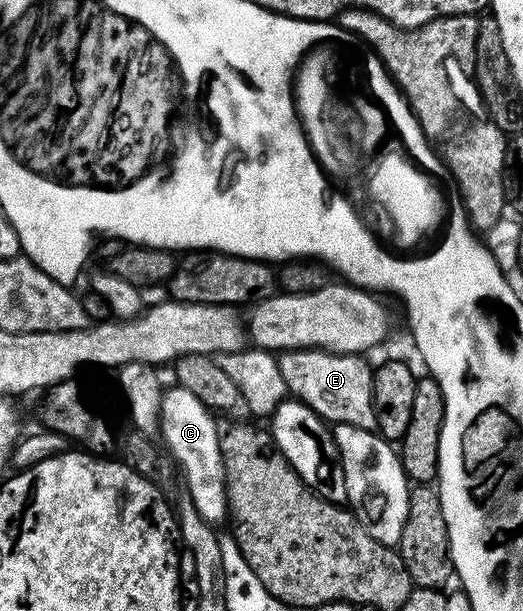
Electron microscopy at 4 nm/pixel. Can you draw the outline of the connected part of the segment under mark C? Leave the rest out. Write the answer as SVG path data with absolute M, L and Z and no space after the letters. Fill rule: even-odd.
M179 387L165 388L160 405L160 419L158 422L159 436L164 436L163 448L170 454L173 462L178 466L182 474L182 481L188 484L187 496L192 506L198 511L198 515L209 526L216 527L220 520L229 516L228 491L224 487L224 464L220 454L220 433L216 429L217 418L204 406L190 391Z

